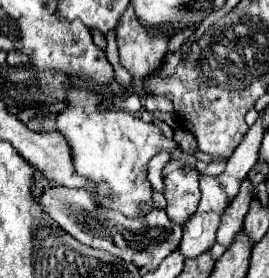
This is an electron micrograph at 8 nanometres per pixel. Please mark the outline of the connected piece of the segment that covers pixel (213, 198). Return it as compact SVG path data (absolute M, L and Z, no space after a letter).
M208 175L200 177L202 199L196 213L184 223L184 237L180 251L186 259L198 257L200 253L212 249L216 243L216 231L220 219L228 207L228 195L224 195L222 185Z

